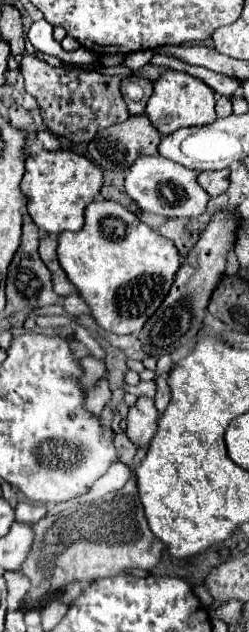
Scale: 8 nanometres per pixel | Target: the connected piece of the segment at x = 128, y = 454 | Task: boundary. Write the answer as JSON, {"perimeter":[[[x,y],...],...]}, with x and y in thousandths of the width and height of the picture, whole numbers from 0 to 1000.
{"perimeter":[[[470,687],[462,690],[462,706],[470,706],[470,715],[478,715],[478,728],[510,731],[534,744],[534,725],[550,718],[550,706],[510,693],[510,687]]]}

